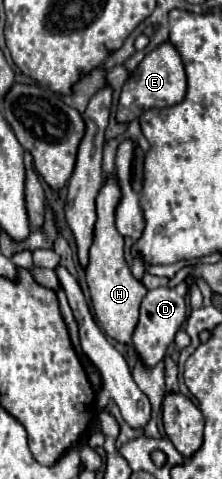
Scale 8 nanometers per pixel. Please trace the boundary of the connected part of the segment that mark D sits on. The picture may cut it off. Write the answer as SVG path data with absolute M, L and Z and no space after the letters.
M182 281L176 287L158 287L154 291L148 291L148 295L144 297L142 307L140 307L140 321L134 331L132 343L148 367L154 367L158 361L162 361L168 345L174 341L174 335L180 331L182 323L186 321L186 293L188 293L188 289L190 289L188 283Z

